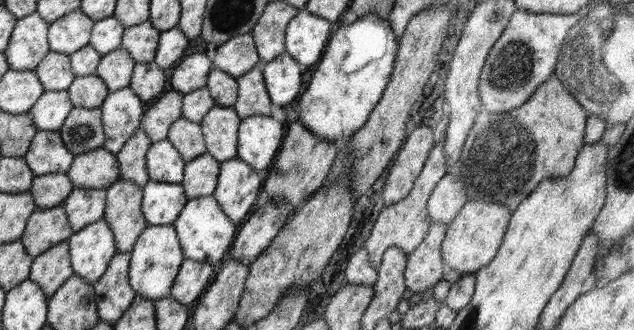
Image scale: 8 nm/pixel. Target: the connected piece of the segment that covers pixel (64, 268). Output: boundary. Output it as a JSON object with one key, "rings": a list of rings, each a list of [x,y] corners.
{"rings":[[[65,240],[33,258],[28,280],[35,281],[48,298],[73,274],[69,249]]]}

